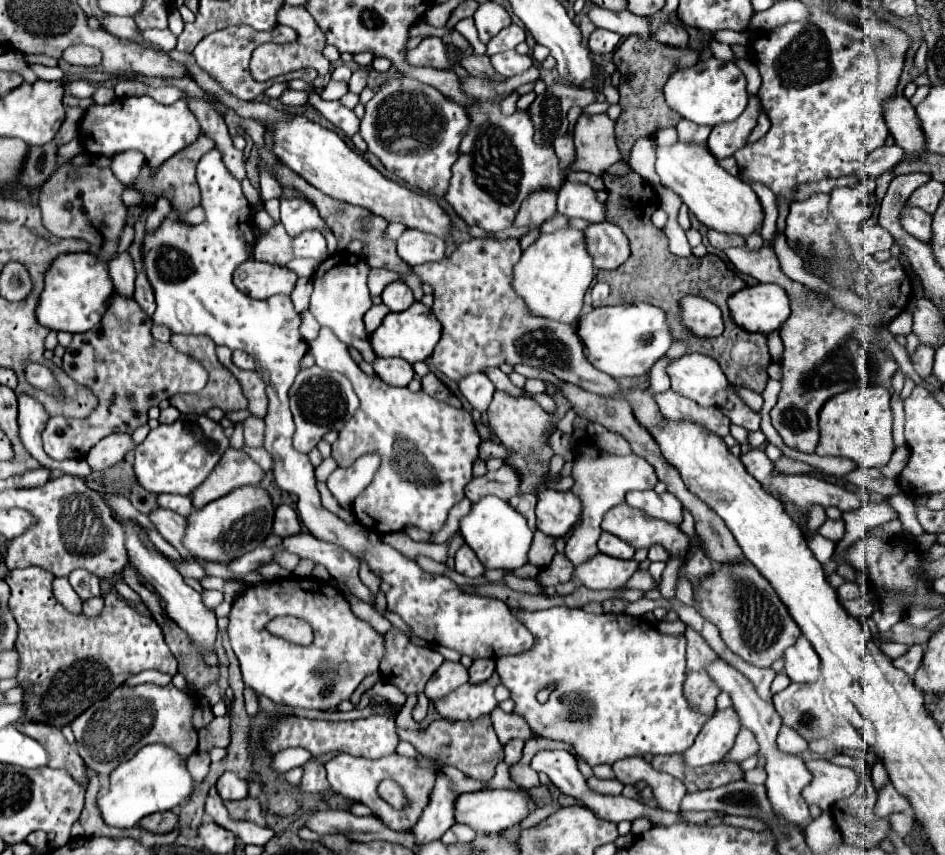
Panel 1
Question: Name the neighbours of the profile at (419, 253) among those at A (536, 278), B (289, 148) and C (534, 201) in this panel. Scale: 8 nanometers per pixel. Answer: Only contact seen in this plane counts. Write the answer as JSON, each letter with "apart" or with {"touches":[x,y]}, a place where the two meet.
{"A":"apart","B":{"touches":[429,233]},"C":"apart"}

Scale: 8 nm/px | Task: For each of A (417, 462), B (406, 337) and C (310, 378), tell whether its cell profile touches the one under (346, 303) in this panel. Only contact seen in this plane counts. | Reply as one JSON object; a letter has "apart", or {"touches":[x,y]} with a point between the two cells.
{"A":{"touches":[336,336]},"B":{"touches":[371,346]},"C":"apart"}

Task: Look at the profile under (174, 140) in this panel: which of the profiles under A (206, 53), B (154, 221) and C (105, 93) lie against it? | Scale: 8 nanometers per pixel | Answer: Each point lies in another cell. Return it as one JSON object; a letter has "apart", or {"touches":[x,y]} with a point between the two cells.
{"A":"apart","B":"apart","C":{"touches":[106,103]}}

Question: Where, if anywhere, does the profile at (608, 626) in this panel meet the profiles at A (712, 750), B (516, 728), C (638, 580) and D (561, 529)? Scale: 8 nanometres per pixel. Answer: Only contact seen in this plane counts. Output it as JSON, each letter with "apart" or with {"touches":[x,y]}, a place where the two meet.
{"A":{"touches":[699,732]},"B":{"touches":[527,723]},"C":"apart","D":"apart"}

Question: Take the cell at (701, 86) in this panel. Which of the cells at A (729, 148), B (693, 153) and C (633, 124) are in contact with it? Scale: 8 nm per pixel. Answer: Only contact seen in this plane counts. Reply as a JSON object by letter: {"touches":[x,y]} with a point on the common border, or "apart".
{"A":{"touches":[737,118]},"B":"apart","C":{"touches":[665,84]}}

